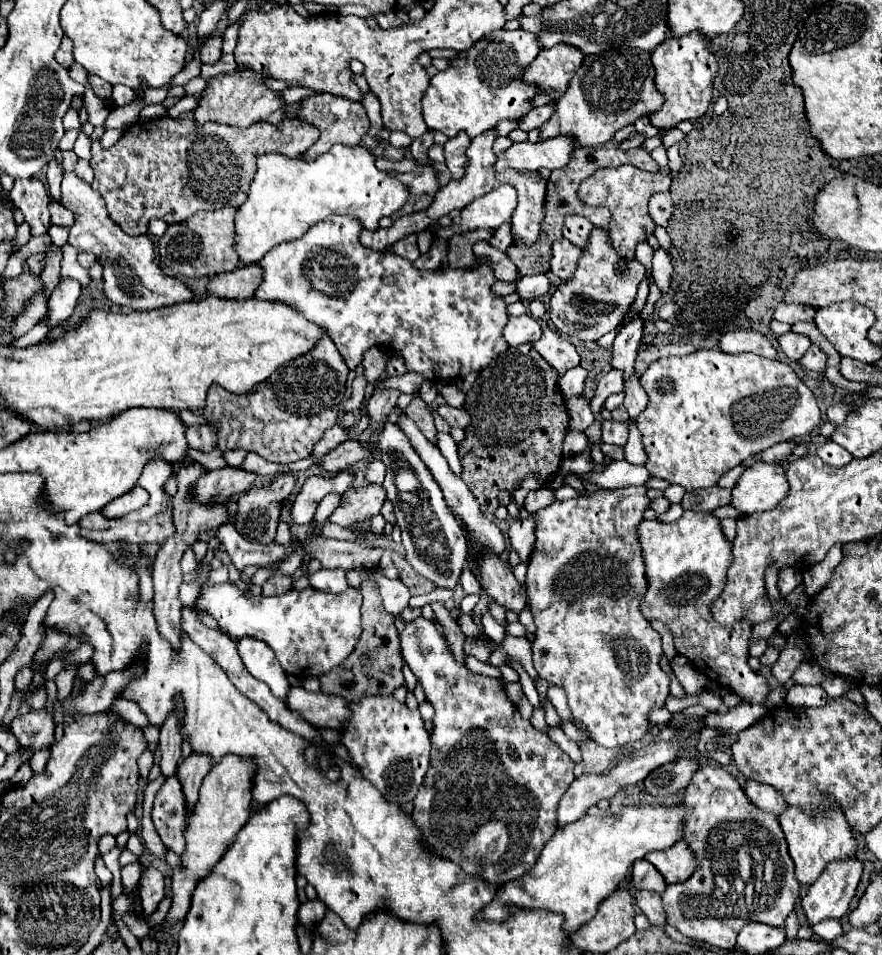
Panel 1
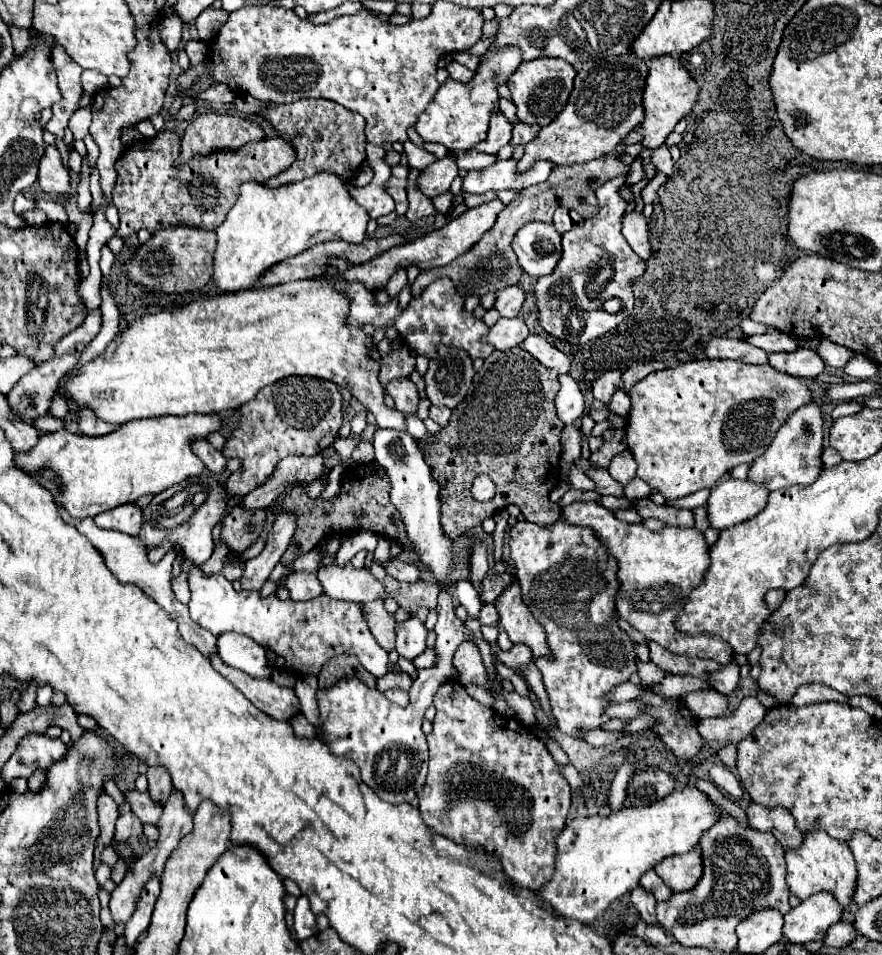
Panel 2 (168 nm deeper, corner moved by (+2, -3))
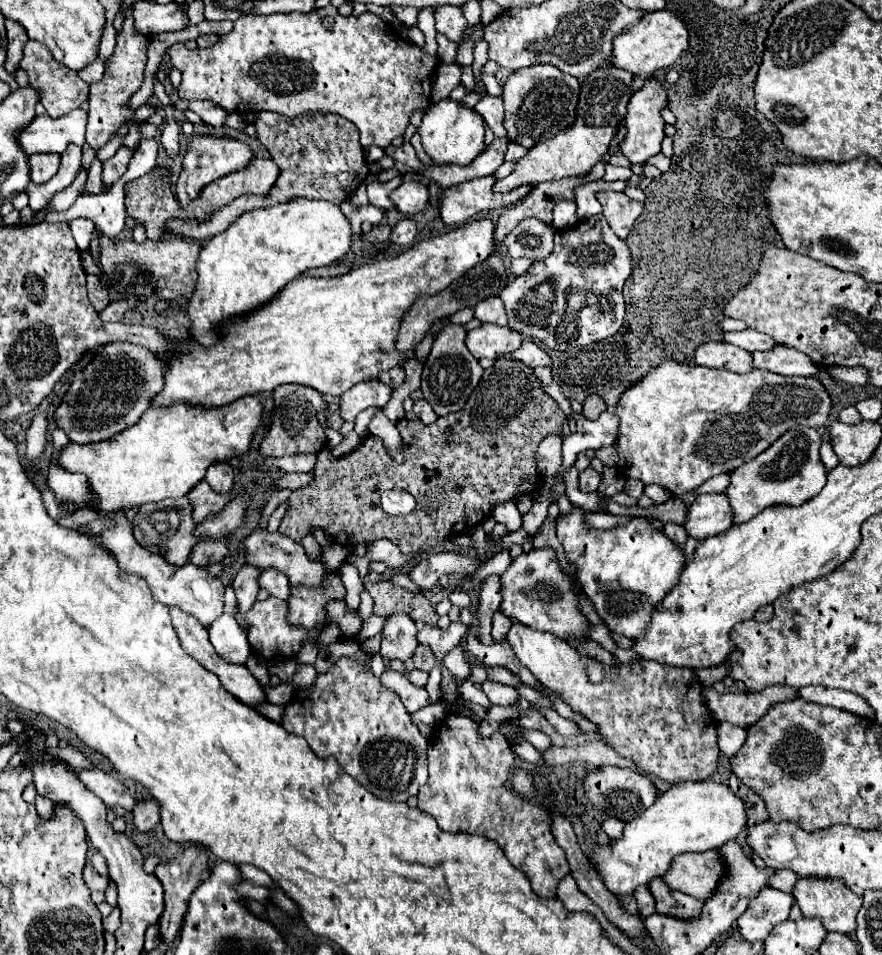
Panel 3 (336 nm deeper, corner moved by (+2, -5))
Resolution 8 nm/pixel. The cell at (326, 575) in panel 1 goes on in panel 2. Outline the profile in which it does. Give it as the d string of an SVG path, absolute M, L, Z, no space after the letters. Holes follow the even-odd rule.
M294 572L286 578L286 588L292 600L312 600L324 594L316 572Z

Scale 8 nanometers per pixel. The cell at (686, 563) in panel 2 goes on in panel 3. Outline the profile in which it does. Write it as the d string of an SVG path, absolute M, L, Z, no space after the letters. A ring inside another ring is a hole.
M574 506L570 516L558 518L556 534L566 558L576 568L574 576L584 596L592 602L608 630L628 638L644 632L652 608L676 584L686 564L682 548L676 548L676 544L644 518L632 518L628 524L610 530L594 530L584 526L584 510Z

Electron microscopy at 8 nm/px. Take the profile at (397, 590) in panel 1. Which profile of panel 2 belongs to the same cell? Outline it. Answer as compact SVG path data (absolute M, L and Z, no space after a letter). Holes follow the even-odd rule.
M330 564L322 570L318 570L318 578L324 586L324 594L336 600L350 600L358 604L374 602L374 600L386 600L386 590L380 580L372 576L370 570L366 568L354 568L350 566L336 566Z

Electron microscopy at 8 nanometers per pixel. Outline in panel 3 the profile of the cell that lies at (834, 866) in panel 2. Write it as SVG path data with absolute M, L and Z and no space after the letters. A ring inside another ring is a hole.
M800 878L794 886L796 904L802 908L802 914L806 918L818 918L826 932L840 932L840 934L852 934L856 930L856 914L862 906L862 898L854 892L848 892L844 884L834 880L822 880L822 878Z

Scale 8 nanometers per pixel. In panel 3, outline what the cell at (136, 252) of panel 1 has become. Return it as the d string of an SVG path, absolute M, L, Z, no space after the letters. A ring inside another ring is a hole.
M40 152L36 156L28 158L30 166L30 178L34 184L44 184L48 182L60 168L60 156L52 152Z

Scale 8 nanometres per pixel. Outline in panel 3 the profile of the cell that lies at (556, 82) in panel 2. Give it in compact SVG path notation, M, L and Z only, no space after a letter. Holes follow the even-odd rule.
M538 64L532 68L524 68L514 72L504 84L504 128L508 140L532 148L538 142L558 136L566 128L570 128L576 120L576 104L578 104L580 84L574 76L568 76L548 64Z

